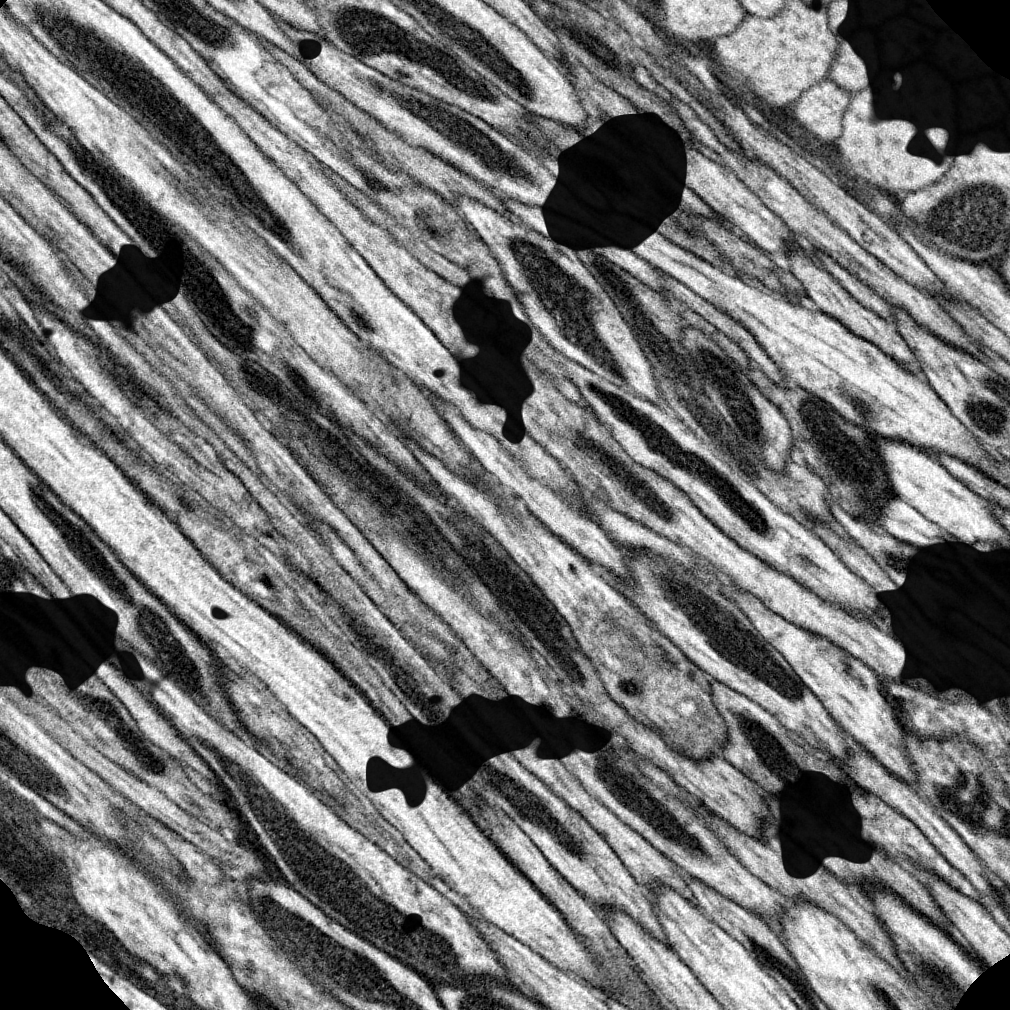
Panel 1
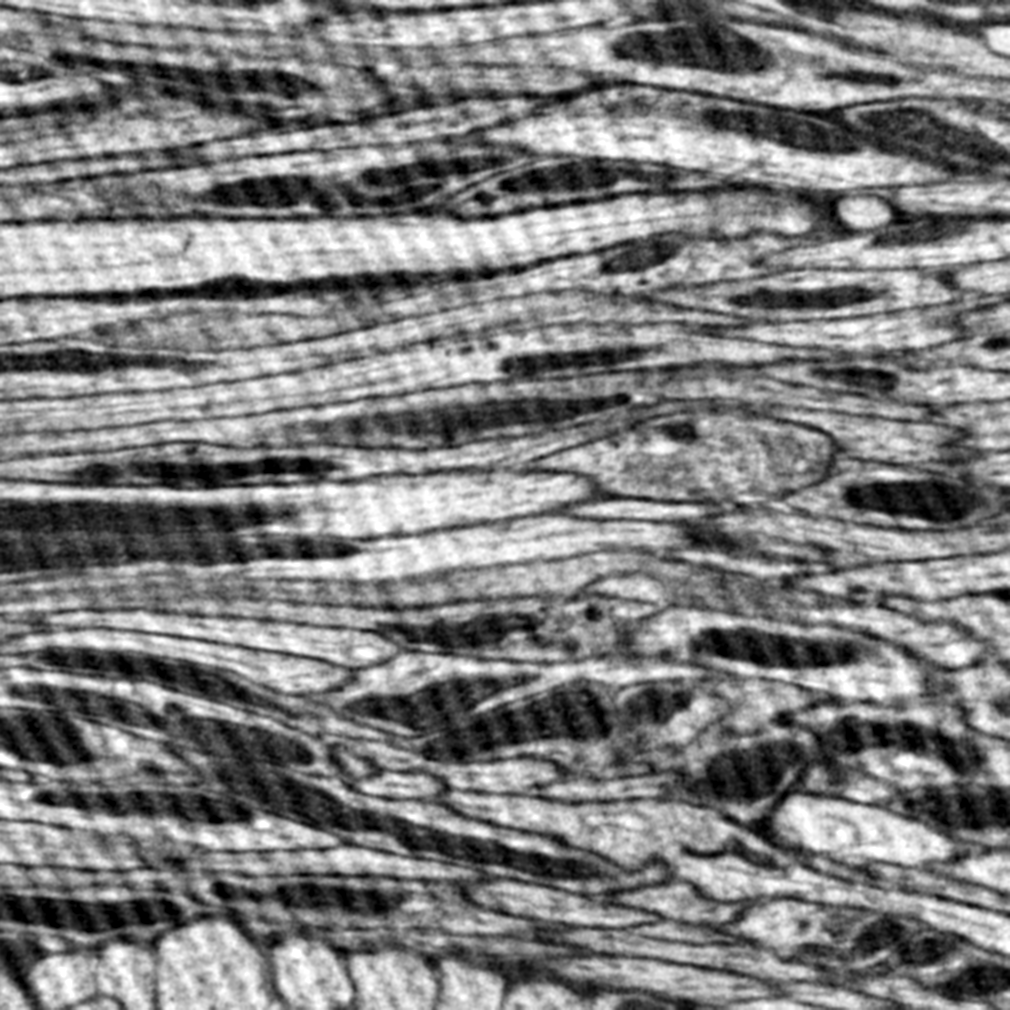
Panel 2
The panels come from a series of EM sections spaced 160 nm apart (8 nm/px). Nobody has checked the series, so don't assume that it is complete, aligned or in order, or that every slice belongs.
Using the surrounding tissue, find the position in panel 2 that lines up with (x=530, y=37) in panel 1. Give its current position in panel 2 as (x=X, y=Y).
(x=211, y=854)

